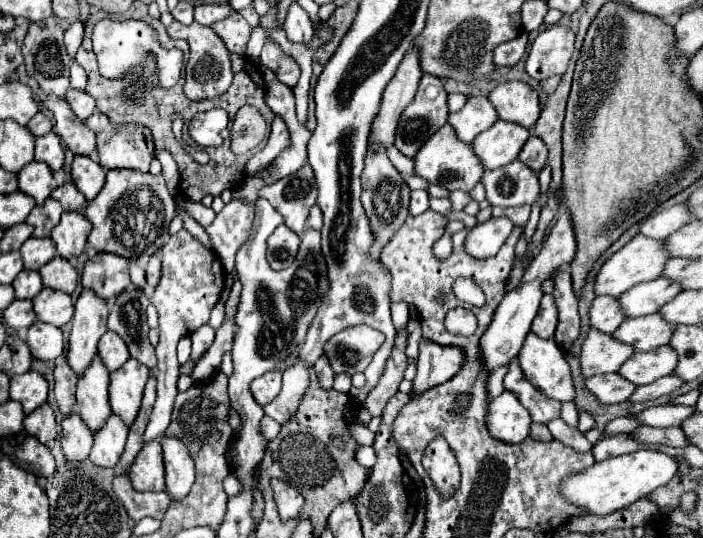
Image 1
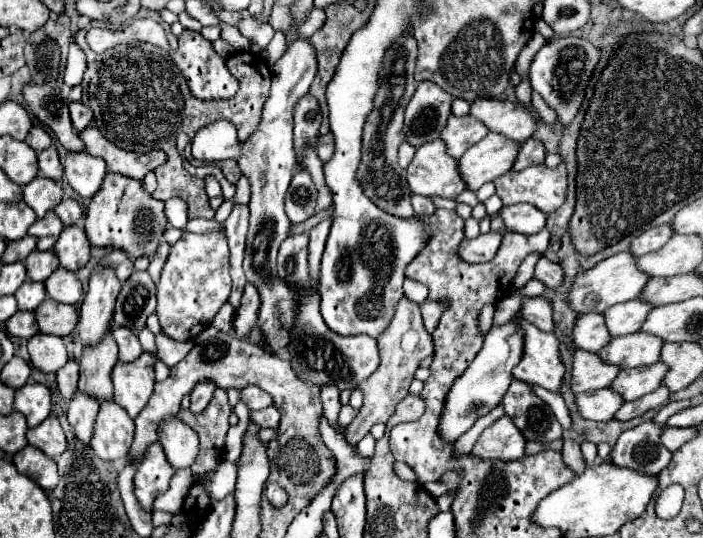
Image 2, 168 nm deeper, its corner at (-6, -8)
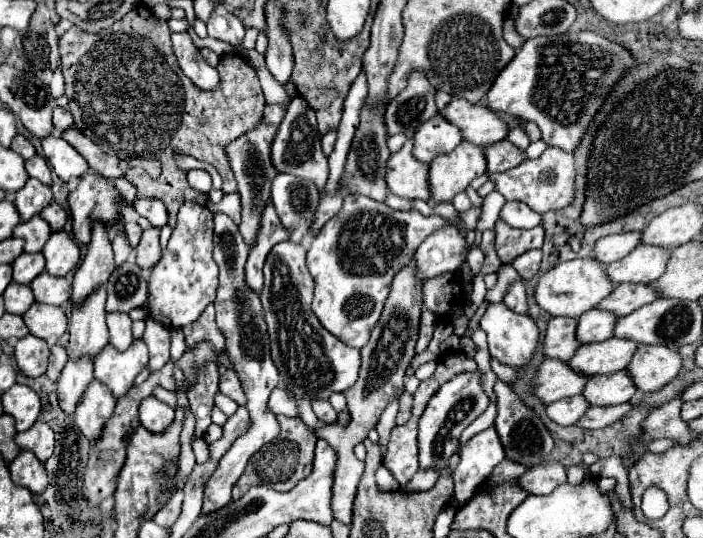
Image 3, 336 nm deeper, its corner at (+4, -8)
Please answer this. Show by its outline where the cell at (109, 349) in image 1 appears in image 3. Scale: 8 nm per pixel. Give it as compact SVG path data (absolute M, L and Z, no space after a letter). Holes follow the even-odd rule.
M107 313L107 327L109 327L109 343L117 351L127 351L133 343L131 335L131 319L127 313Z

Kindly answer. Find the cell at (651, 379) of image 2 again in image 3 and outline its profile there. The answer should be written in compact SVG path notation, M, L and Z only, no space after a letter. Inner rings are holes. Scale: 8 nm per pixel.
M623 369L621 373L611 373L611 375L601 375L601 377L589 377L583 395L591 405L599 407L609 407L609 405L619 405L629 401L635 395L637 387L631 379L631 373Z

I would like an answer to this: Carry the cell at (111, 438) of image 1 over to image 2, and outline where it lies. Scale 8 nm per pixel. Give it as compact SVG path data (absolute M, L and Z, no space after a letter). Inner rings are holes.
M113 399L103 401L95 419L95 433L91 437L91 447L105 461L123 459L133 443L133 419L127 417L123 407L115 405Z

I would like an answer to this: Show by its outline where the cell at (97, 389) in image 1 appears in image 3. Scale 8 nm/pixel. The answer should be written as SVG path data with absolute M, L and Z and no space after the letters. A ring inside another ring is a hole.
M105 287L97 289L85 307L73 309L69 319L69 357L97 357L101 349L109 343L109 333L105 325Z

